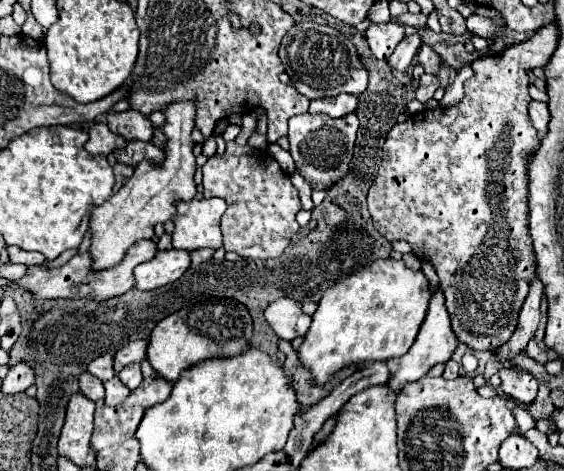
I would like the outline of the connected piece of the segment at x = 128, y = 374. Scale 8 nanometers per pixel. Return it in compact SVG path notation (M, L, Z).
M130 364L128 368L124 368L118 378L122 380L124 386L128 386L130 390L138 388L142 384L142 372L140 372L140 364Z

